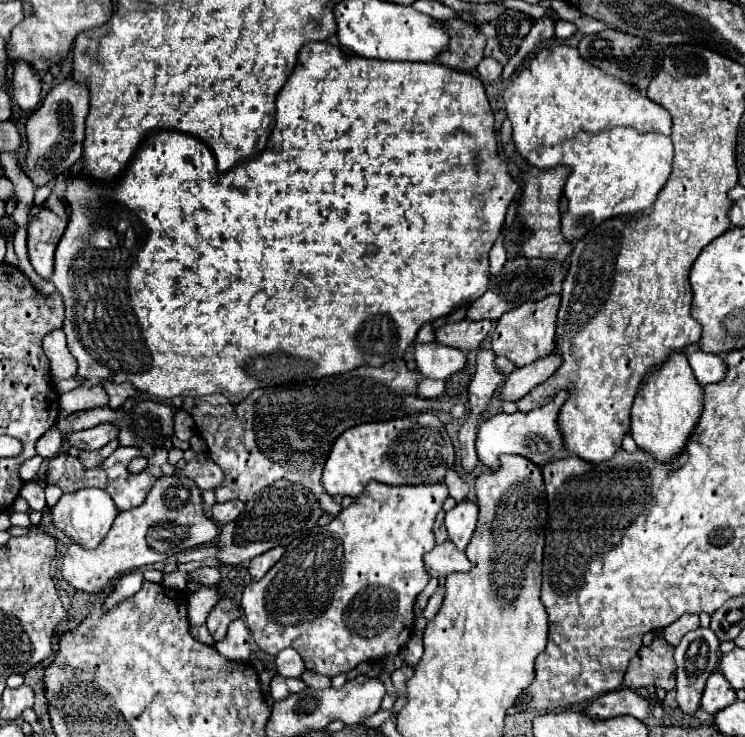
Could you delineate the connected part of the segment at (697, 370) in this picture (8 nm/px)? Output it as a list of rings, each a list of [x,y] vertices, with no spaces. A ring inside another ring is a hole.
[[[693,348],[691,356],[689,356],[689,364],[691,364],[693,374],[701,386],[715,384],[715,382],[721,382],[725,378],[727,364],[725,364],[723,356],[707,354],[699,348]]]

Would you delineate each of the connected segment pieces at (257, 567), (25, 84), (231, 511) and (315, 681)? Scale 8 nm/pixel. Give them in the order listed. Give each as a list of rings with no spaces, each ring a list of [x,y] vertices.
[[[275,546],[275,550],[269,550],[267,554],[261,554],[259,558],[253,558],[251,564],[249,564],[249,574],[251,574],[251,578],[253,578],[253,580],[263,578],[263,576],[269,572],[269,568],[283,556],[283,552],[285,552],[283,546]]]
[[[25,62],[15,64],[15,74],[11,82],[11,96],[25,112],[35,112],[41,102],[41,82],[33,68]]]
[[[231,500],[231,502],[225,502],[225,504],[215,504],[213,506],[213,518],[219,520],[221,524],[227,524],[227,522],[233,522],[241,512],[243,512],[245,504],[241,500]]]
[[[305,670],[301,674],[301,680],[309,686],[309,688],[329,688],[331,686],[331,678],[327,676],[321,676],[321,674],[315,674],[311,670]]]

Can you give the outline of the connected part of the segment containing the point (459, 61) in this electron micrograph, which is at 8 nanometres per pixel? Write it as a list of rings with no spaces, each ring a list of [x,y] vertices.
[[[453,18],[451,22],[443,22],[445,32],[449,34],[449,46],[439,54],[439,62],[453,68],[471,72],[483,58],[485,40],[475,24]]]

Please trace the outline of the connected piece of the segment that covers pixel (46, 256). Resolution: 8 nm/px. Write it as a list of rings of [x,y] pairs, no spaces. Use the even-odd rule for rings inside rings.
[[[43,208],[29,222],[29,228],[27,228],[29,258],[37,274],[45,280],[49,280],[53,272],[53,252],[65,232],[65,226],[67,222],[47,208]]]

